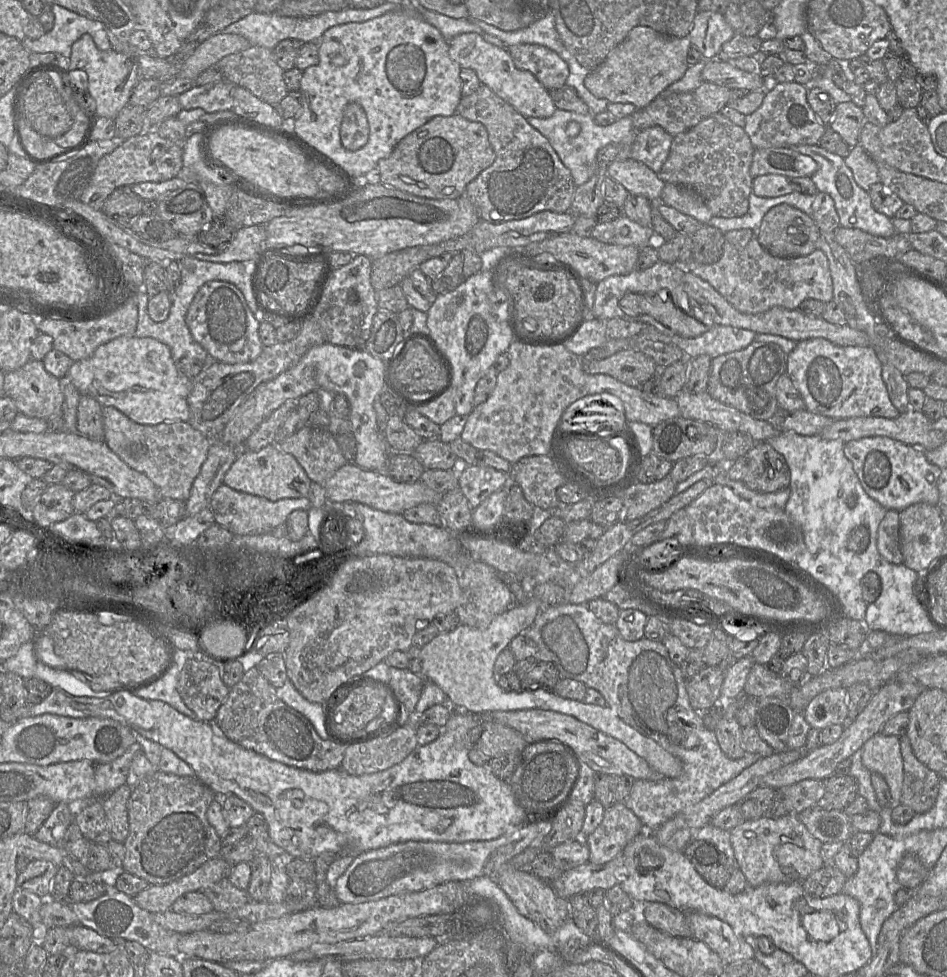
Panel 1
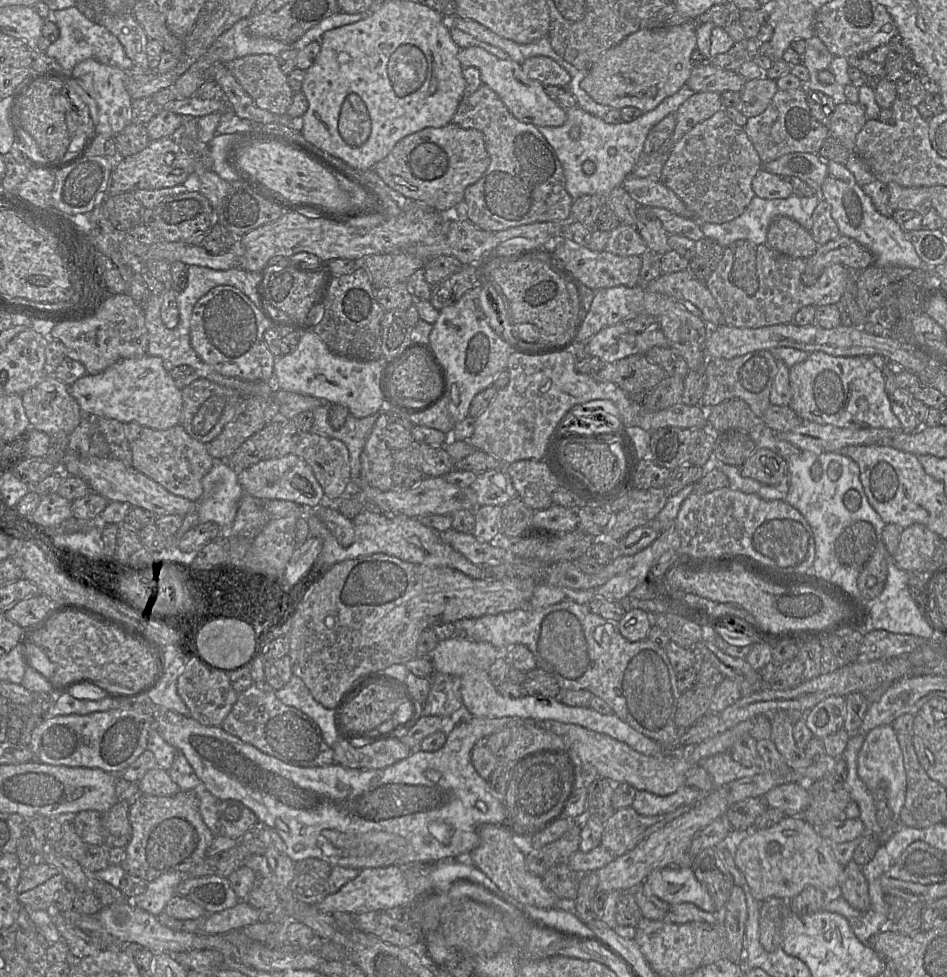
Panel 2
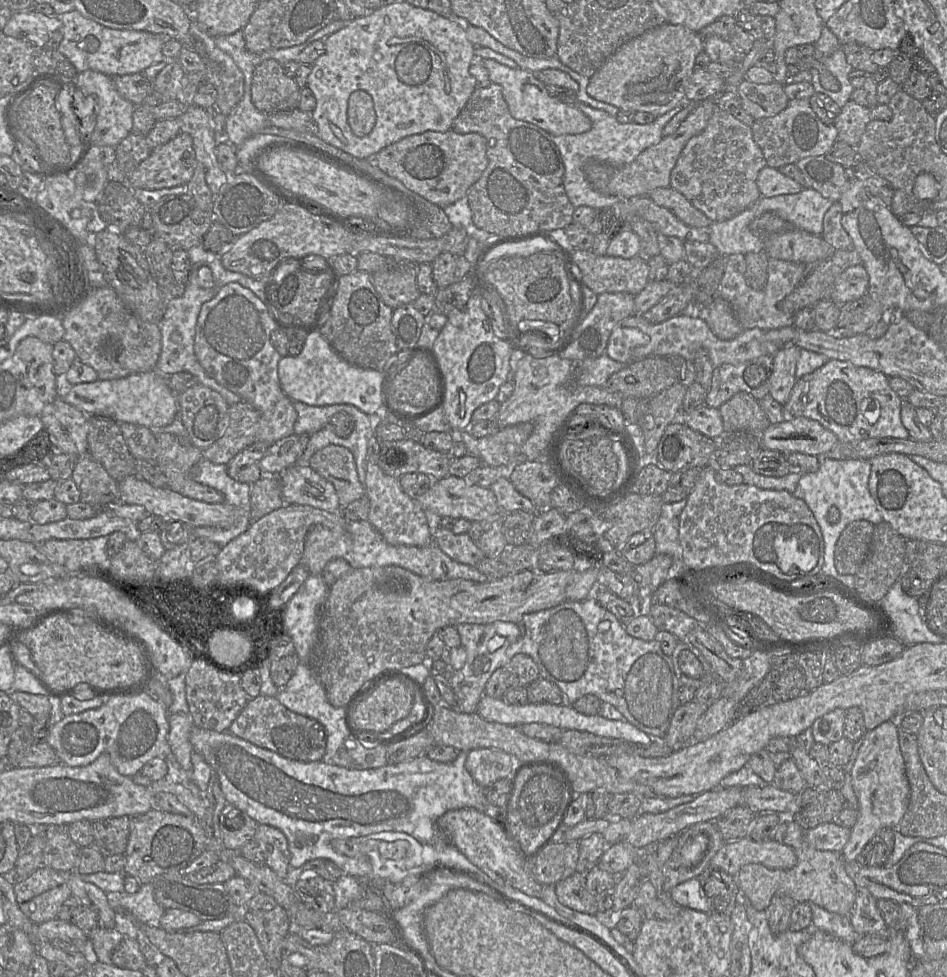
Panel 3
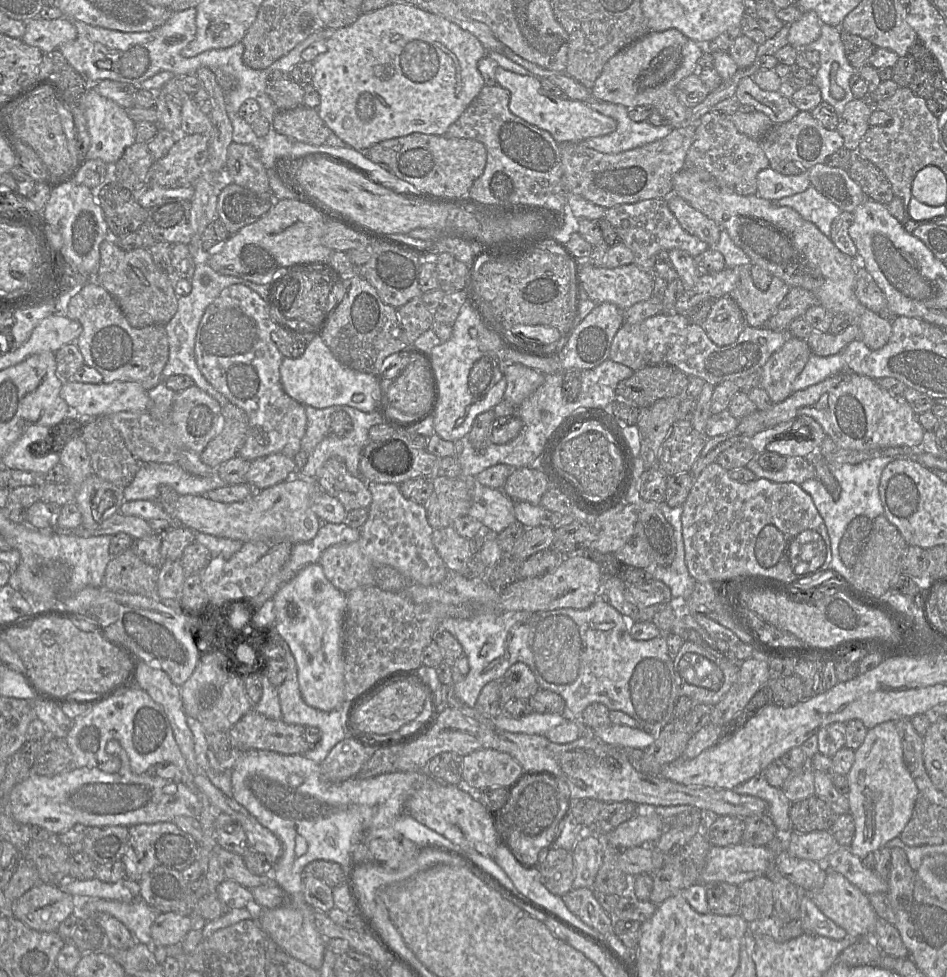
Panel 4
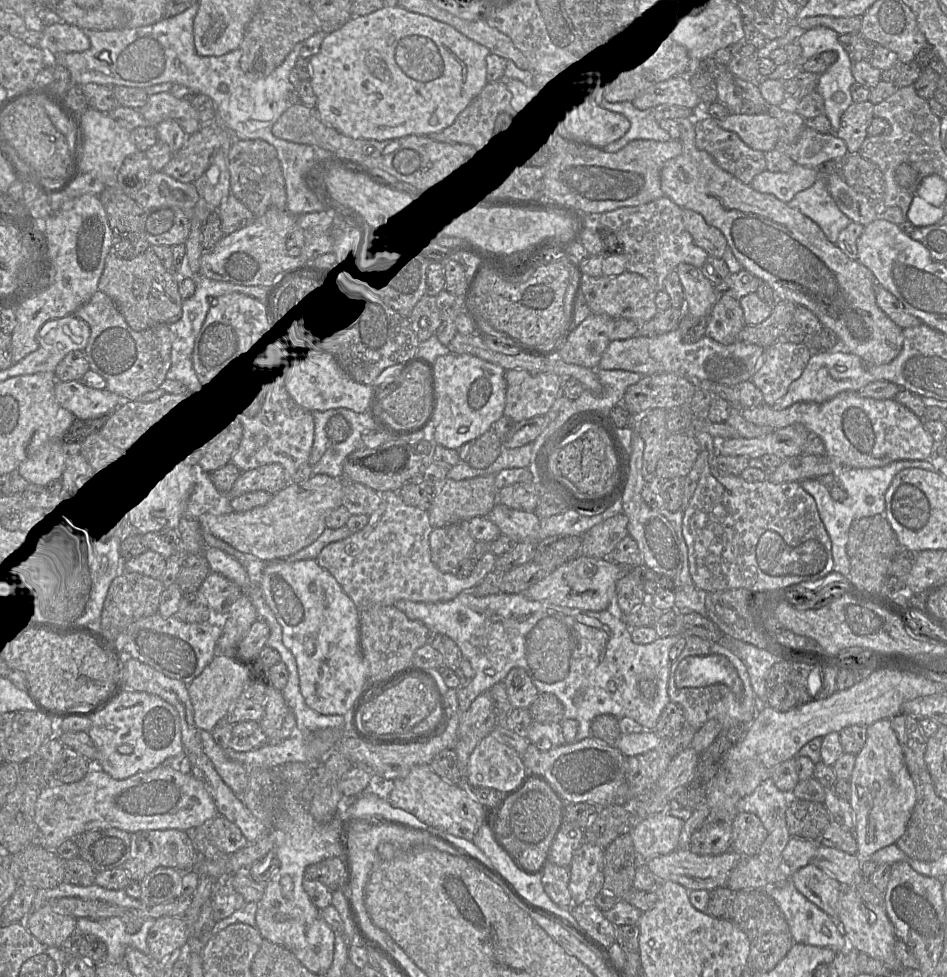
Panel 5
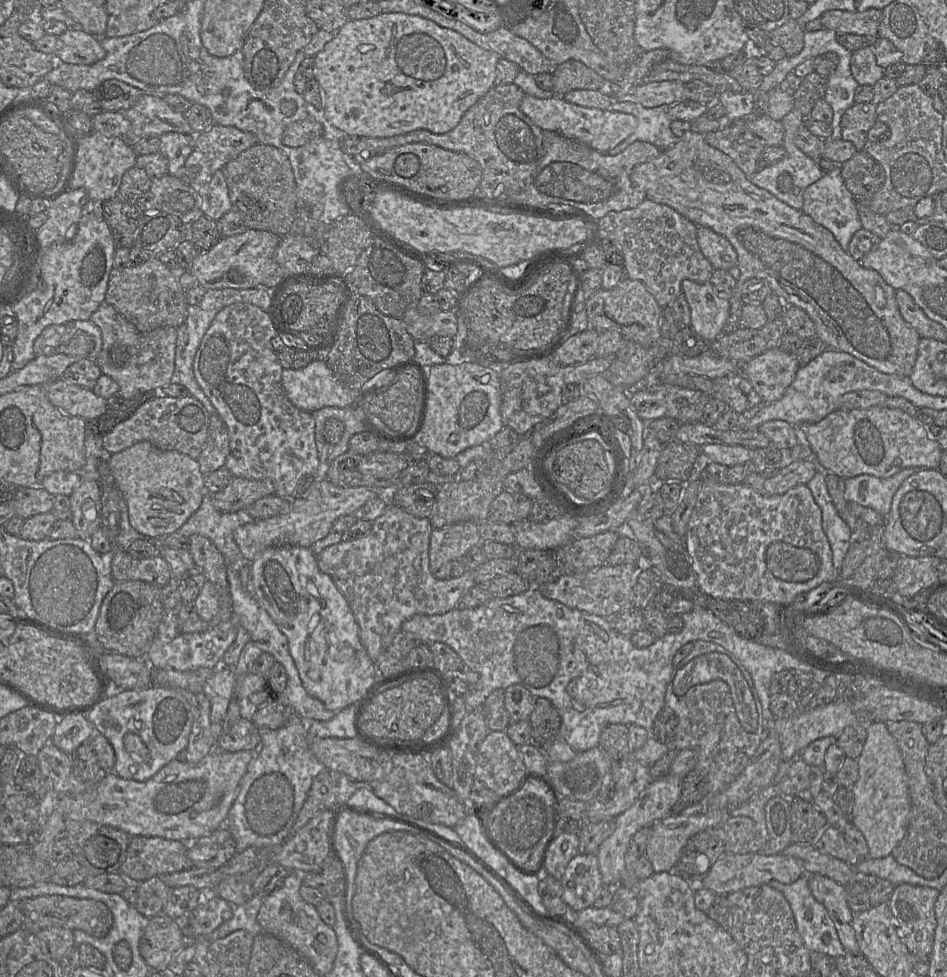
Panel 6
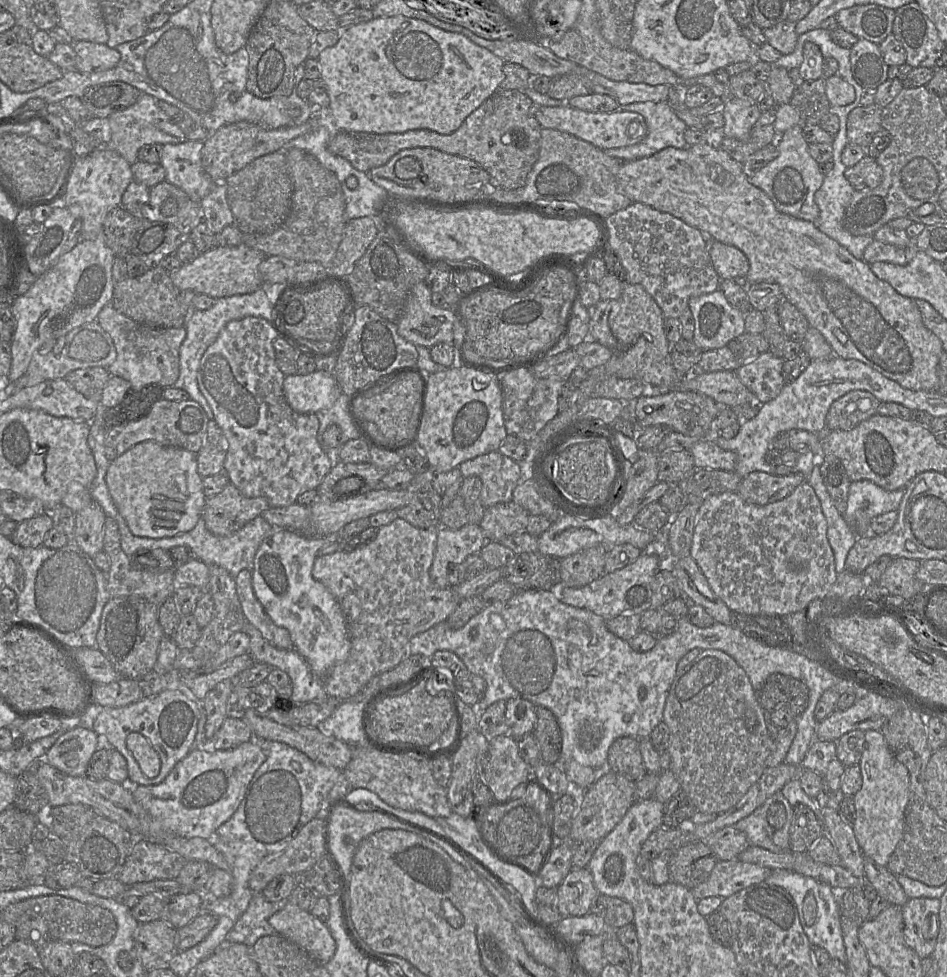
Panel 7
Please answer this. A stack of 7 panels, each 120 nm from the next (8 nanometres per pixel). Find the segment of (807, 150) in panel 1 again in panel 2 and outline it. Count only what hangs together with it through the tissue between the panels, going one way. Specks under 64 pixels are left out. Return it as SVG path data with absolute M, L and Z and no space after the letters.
M829 161L827 166L828 174L819 195L830 205L831 216L840 234L856 240L868 249L874 256L874 263L879 266L897 265L927 270L927 265L916 253L906 231L892 217L886 217L877 211L870 197L864 193L845 165Z

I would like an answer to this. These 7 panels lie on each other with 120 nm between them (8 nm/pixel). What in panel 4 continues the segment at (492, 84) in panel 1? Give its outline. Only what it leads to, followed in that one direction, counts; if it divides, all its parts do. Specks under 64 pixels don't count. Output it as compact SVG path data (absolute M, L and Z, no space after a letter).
M500 66L495 70L497 84L507 89L510 93L510 111L541 130L545 130L559 143L581 142L591 137L598 137L612 133L617 127L617 122L605 116L582 101L561 99L545 91L540 79L534 75L519 75L507 71Z

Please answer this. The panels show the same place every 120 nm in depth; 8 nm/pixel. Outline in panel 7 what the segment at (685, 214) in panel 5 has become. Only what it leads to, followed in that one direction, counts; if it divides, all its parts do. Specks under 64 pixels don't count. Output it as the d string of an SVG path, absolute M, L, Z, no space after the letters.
M714 239L708 241L708 253L711 263L721 279L734 279L746 276L749 261L738 248Z

